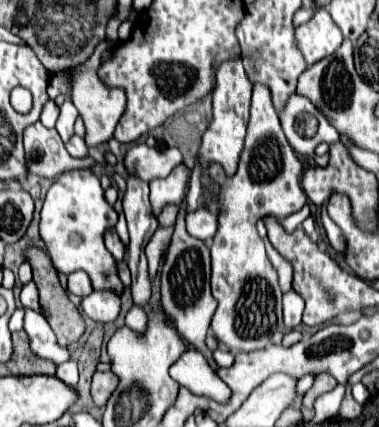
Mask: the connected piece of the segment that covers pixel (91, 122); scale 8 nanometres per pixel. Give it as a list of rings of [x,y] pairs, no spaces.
[[[101,42],[97,46],[97,50],[93,52],[93,56],[89,58],[89,62],[83,62],[81,66],[75,66],[75,68],[69,68],[65,70],[65,76],[67,76],[67,82],[69,82],[69,98],[73,100],[75,108],[79,110],[83,122],[85,122],[85,128],[87,128],[87,136],[85,136],[85,142],[87,146],[95,146],[95,144],[101,144],[101,142],[107,142],[113,132],[115,132],[115,126],[121,118],[121,114],[125,112],[125,106],[127,106],[127,96],[125,96],[125,90],[121,88],[107,88],[101,78],[97,78],[97,66],[101,66],[101,62],[105,62],[105,58],[109,58],[109,54],[115,50],[115,42]]]

